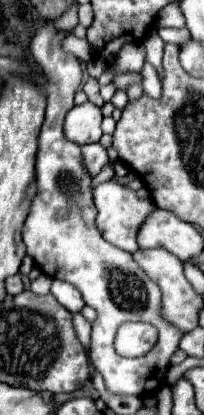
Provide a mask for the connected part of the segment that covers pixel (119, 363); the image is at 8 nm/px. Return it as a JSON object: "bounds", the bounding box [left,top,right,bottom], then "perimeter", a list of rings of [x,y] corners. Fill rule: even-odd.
{"bounds":[23,24,183,396],"perimeter":[[[43,24],[31,40],[31,56],[45,72],[47,88],[47,112],[39,136],[37,152],[37,196],[31,202],[27,220],[23,224],[23,242],[27,256],[51,278],[73,284],[87,306],[97,310],[97,320],[91,332],[91,362],[97,366],[105,380],[105,388],[111,394],[143,396],[151,392],[151,386],[159,386],[165,380],[169,358],[177,350],[183,336],[173,324],[161,320],[161,292],[155,282],[135,264],[135,258],[107,244],[99,228],[95,228],[95,204],[91,190],[91,176],[83,164],[81,146],[69,142],[63,136],[63,118],[75,106],[73,96],[79,90],[81,68],[77,58],[63,50],[63,40],[73,30],[57,30],[55,24]],[[123,322],[147,322],[157,328],[159,340],[147,356],[125,358],[115,352],[115,334]]]}

